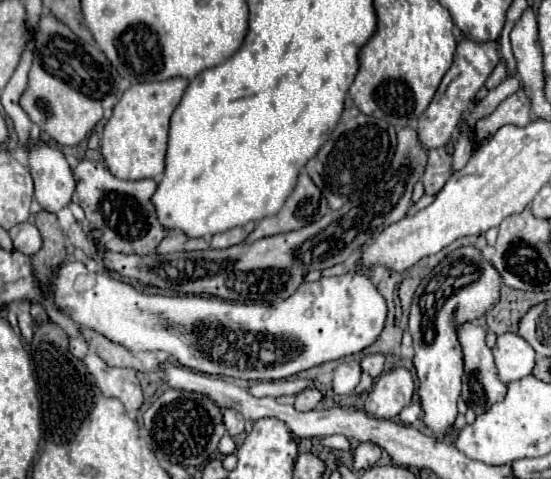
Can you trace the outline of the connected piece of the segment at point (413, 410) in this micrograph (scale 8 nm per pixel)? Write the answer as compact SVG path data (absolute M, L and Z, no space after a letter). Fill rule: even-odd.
M414 402L414 404L410 404L408 408L404 408L400 414L398 414L398 418L400 418L400 422L402 424L414 424L416 420L418 420L418 416L420 416L420 406L418 406L418 402Z

